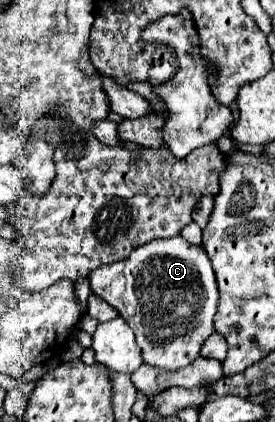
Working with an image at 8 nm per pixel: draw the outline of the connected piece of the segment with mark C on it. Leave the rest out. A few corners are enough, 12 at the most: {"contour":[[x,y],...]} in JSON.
{"contour":[[155,239],[97,267],[91,291],[143,361],[175,371],[215,331],[203,247]]}

